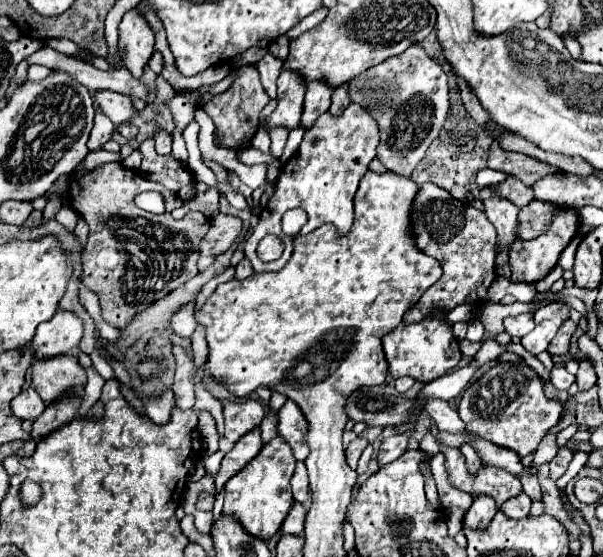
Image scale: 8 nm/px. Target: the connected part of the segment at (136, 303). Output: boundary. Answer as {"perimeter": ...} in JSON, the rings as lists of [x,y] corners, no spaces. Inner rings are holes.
{"perimeter":[[[105,163],[81,179],[73,179],[69,195],[71,207],[89,223],[81,281],[99,297],[103,317],[109,325],[117,329],[127,327],[135,315],[199,273],[199,243],[209,231],[211,221],[203,213],[187,213],[179,221],[173,219],[171,211],[181,207],[183,201],[161,183],[149,181],[137,171],[125,169],[121,163]],[[137,191],[163,193],[167,211],[163,215],[141,211],[133,203]]]}

